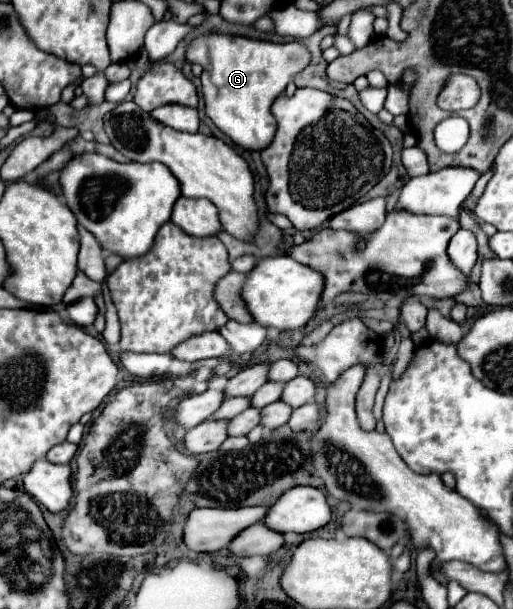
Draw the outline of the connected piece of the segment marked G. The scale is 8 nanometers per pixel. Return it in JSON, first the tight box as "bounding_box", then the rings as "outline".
{"bounding_box":[186,31,310,151],"outline":[[[210,31],[188,43],[186,59],[188,63],[200,63],[204,67],[200,77],[202,95],[206,101],[206,115],[212,123],[236,145],[260,151],[272,141],[276,131],[270,105],[284,93],[288,81],[310,63],[310,53],[298,41],[274,43]]]}

